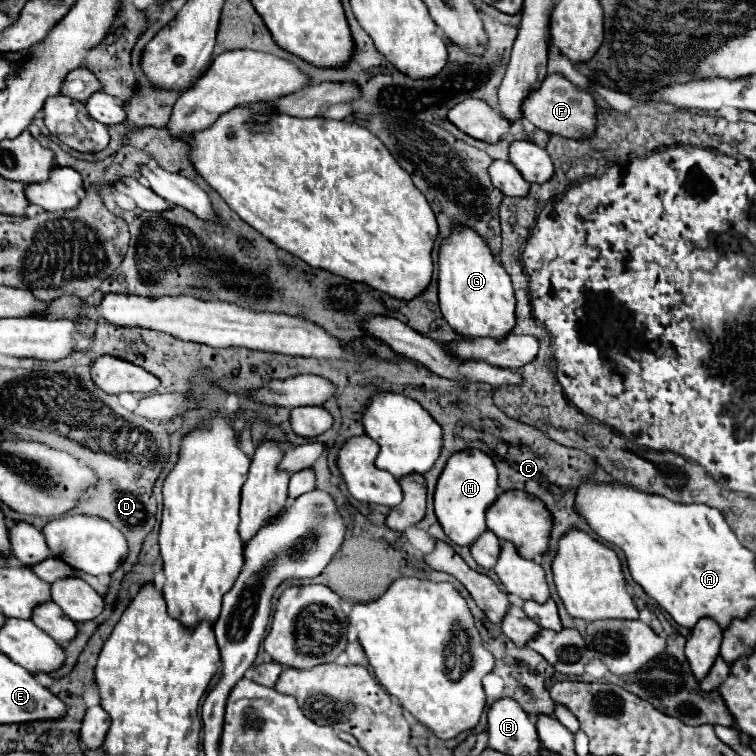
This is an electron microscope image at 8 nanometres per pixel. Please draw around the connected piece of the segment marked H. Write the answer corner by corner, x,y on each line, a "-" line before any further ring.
468,448
448,458
434,492
434,510
446,536
458,546
470,546
486,530
486,510
498,498
498,472
488,454

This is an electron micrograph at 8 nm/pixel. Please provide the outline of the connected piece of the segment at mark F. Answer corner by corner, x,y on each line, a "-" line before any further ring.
560,74
546,76
540,90
532,92
532,96
524,102
524,118
530,120
536,128
540,128
548,134
576,138
576,140
590,138
596,132
596,124
598,124
596,112
598,112
598,108
596,108
594,98
586,90
576,88
572,82
568,82

